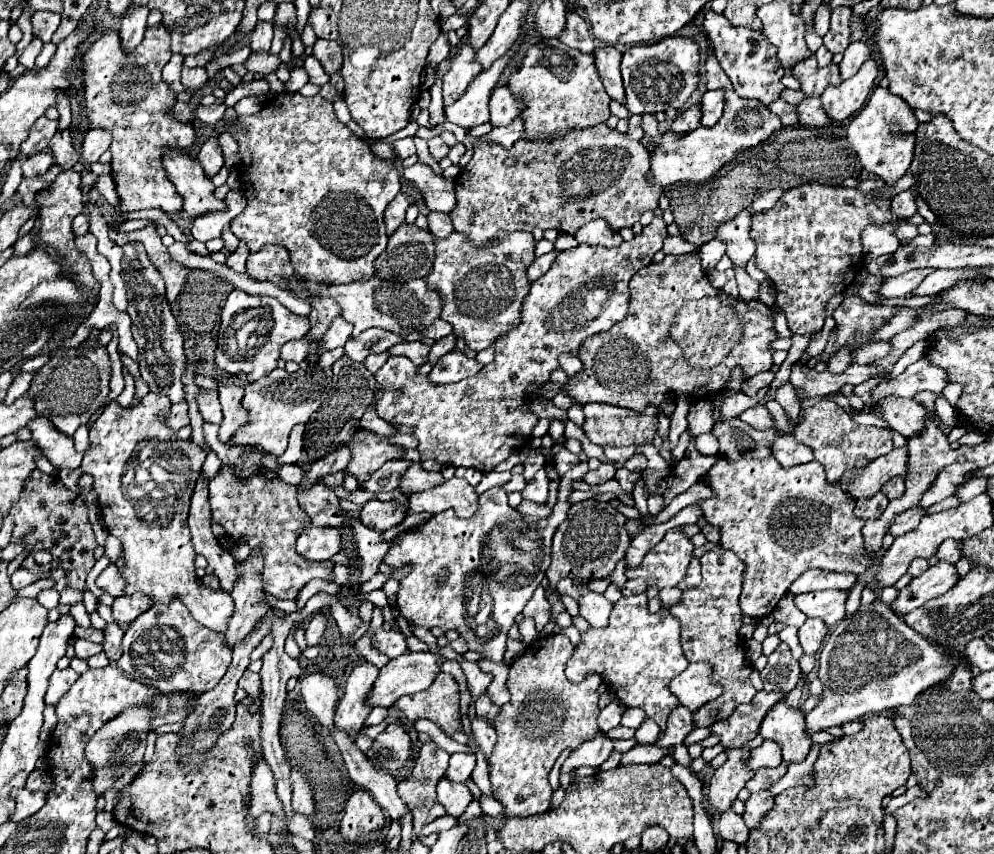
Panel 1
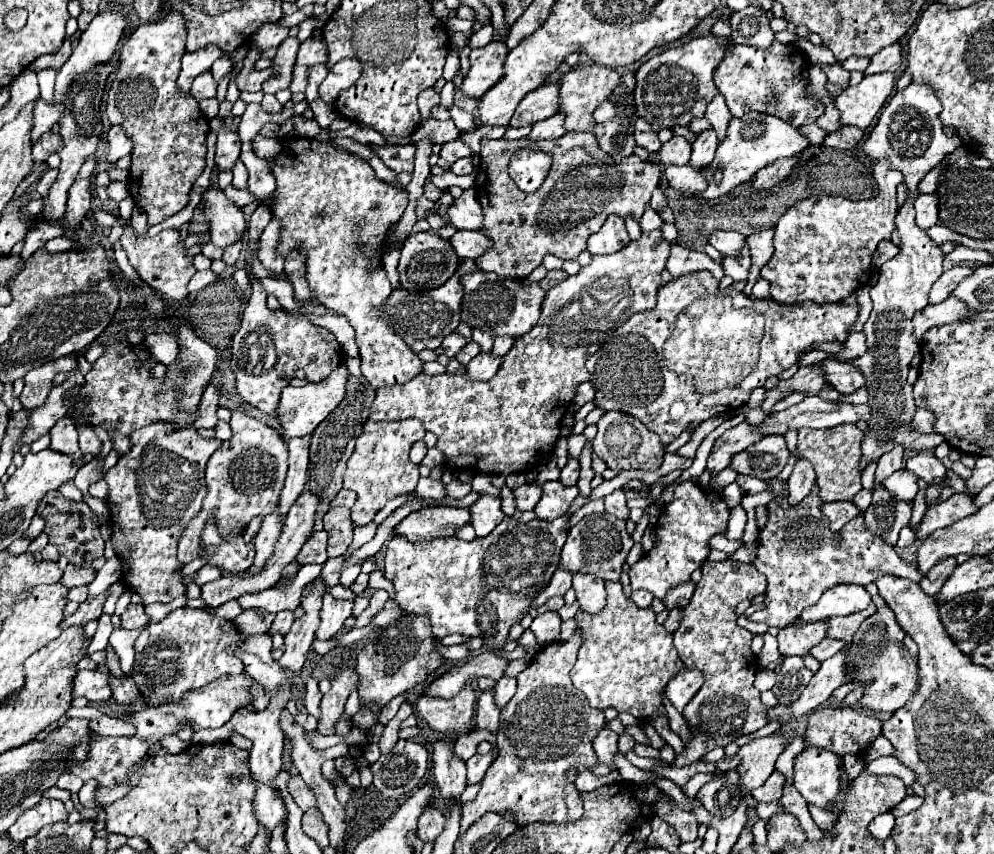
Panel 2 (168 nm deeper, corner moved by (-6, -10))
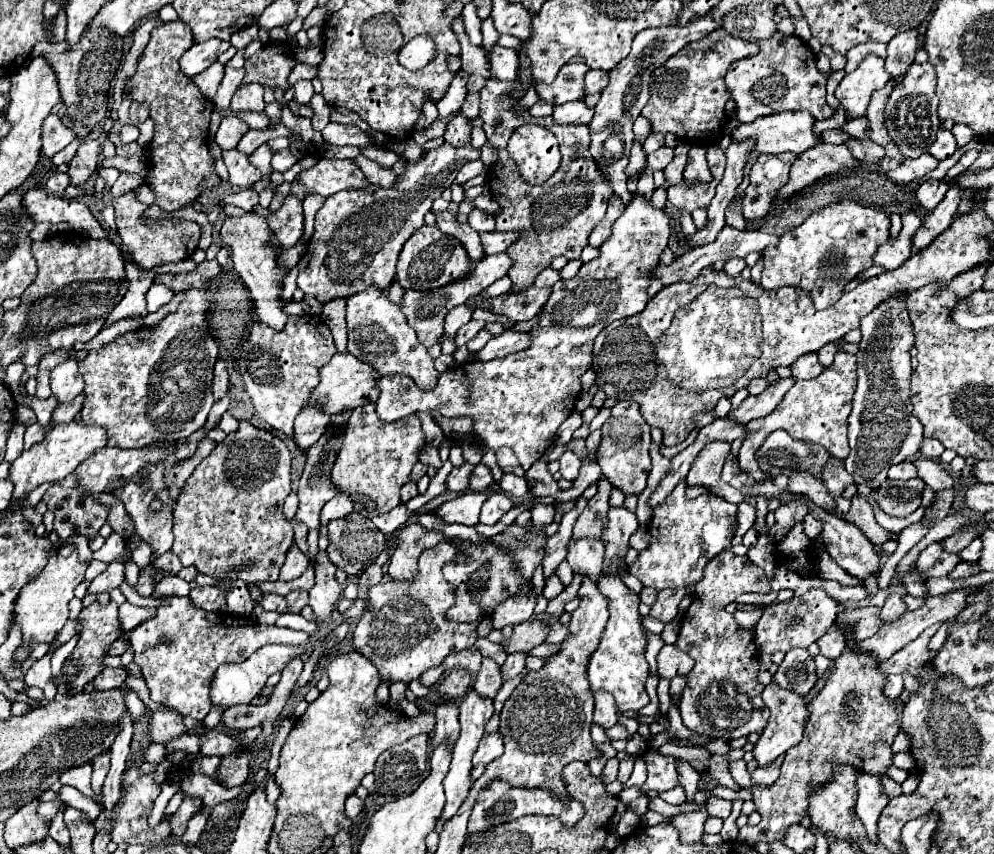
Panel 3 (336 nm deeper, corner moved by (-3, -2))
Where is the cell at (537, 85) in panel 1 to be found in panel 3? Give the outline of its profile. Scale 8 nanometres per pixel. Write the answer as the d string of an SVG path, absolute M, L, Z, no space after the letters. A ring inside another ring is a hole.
M588 70L586 72L586 80L584 80L584 94L596 94L606 86L608 80L608 72L604 70Z

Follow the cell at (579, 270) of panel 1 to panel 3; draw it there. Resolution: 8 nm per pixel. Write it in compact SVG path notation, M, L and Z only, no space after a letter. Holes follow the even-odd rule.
M636 196L612 226L612 236L600 246L600 256L582 264L576 278L558 280L552 286L552 294L544 304L544 312L540 314L538 324L534 324L534 328L528 332L530 346L526 350L492 362L474 360L454 366L438 376L438 382L432 390L418 388L416 382L408 376L400 376L400 374L384 376L376 382L380 388L380 396L376 400L376 414L388 422L418 412L426 412L426 414L440 412L448 418L470 416L474 420L472 432L478 438L482 438L482 444L486 448L494 452L504 446L512 448L520 466L526 470L536 460L540 460L542 454L554 444L558 426L572 414L576 396L580 394L580 376L592 364L592 344L598 332L606 328L610 322L628 318L646 308L648 304L646 290L652 284L650 272L658 266L660 254L668 246L668 236L670 236L670 224L666 212L656 210L648 200Z

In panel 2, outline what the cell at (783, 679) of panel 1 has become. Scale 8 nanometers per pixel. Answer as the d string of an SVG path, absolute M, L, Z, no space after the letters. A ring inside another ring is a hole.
M785 658L781 670L777 672L777 684L773 686L775 696L781 704L789 704L791 700L799 698L803 688L809 684L813 672L805 668L803 658Z

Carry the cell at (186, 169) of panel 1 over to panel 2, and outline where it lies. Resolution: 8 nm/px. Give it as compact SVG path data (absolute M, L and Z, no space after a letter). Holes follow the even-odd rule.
M207 188L203 194L205 214L211 222L211 242L219 248L229 248L231 244L245 240L247 222L241 212L225 194L217 188Z

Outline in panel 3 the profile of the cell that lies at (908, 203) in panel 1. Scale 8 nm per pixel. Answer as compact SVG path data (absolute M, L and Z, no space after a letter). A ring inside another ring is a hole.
M926 180L926 182L922 182L922 184L918 186L918 190L916 190L916 200L920 202L920 206L922 206L924 210L932 212L932 210L942 202L946 190L948 190L948 186L946 186L944 182L940 182L940 180Z

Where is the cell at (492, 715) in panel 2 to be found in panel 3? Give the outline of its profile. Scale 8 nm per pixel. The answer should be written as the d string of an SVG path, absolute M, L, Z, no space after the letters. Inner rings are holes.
M484 658L482 668L480 668L476 682L474 682L474 692L484 698L494 698L498 694L500 686L502 686L502 680L500 680L498 664L490 658Z

